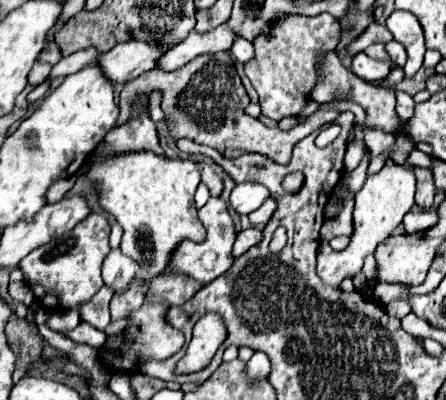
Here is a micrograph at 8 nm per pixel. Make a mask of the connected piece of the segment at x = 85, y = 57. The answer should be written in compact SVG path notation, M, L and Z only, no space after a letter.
M84 49L84 51L80 51L80 53L72 53L72 57L64 57L64 59L60 59L58 65L52 67L52 71L50 71L50 75L48 75L46 81L52 81L52 79L56 79L56 77L66 77L66 75L70 75L70 73L76 73L76 71L80 71L84 65L94 63L96 57L98 57L98 53L96 53L94 49Z

